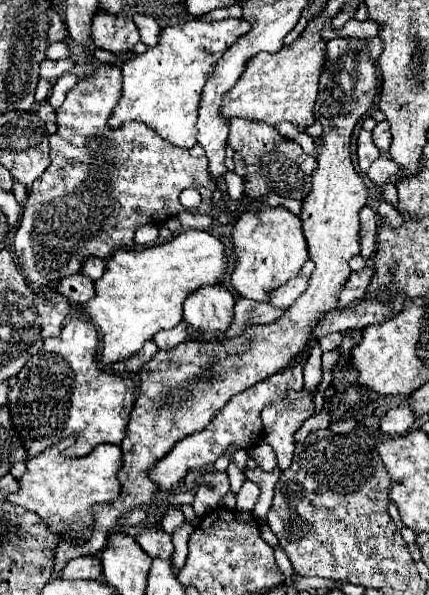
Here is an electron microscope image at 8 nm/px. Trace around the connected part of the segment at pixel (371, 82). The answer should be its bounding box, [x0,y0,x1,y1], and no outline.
[54,38,378,578]

